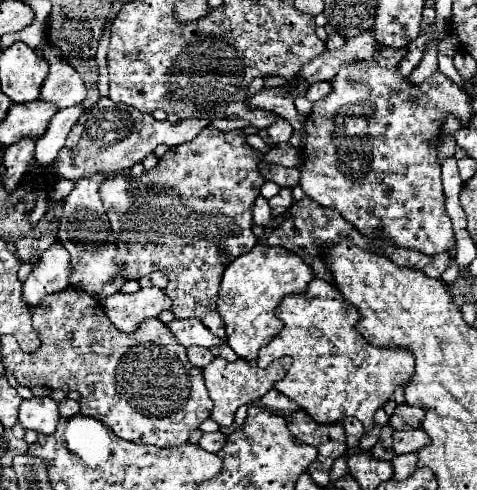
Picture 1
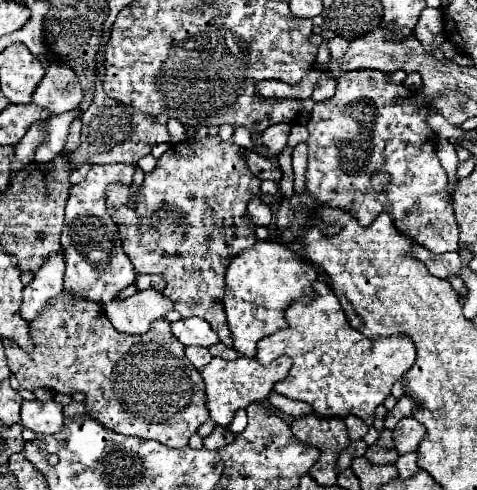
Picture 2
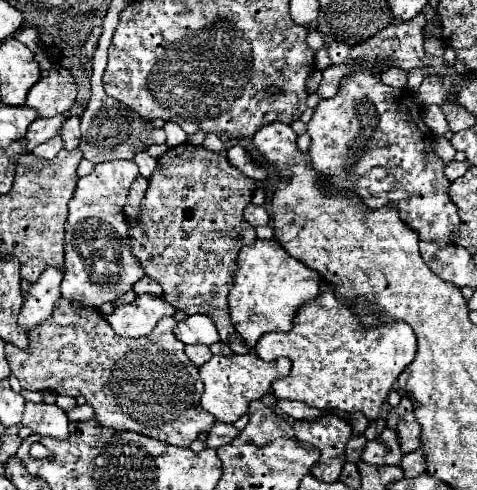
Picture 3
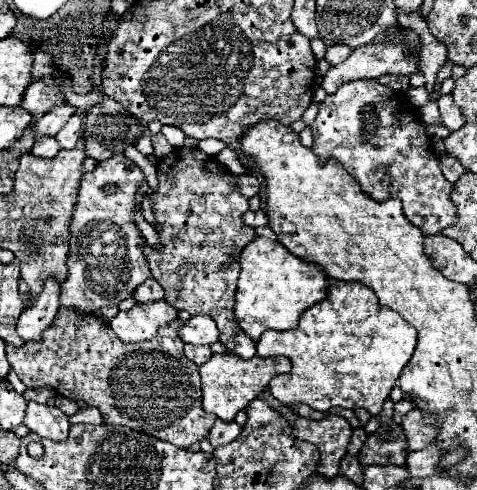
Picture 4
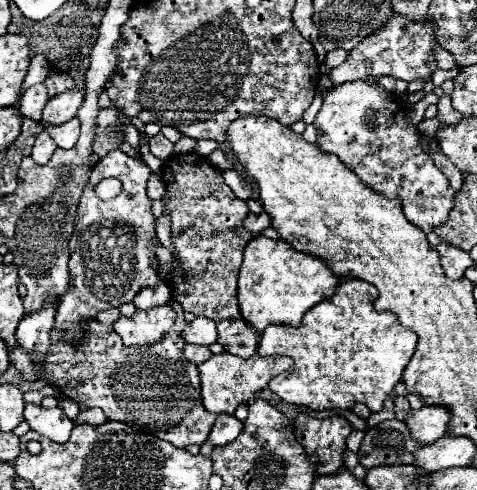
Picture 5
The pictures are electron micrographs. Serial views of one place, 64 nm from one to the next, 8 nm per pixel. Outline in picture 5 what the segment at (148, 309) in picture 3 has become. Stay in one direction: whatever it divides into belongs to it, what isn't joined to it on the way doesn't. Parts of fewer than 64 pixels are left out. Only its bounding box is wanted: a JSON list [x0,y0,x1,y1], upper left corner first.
[114,304,176,346]

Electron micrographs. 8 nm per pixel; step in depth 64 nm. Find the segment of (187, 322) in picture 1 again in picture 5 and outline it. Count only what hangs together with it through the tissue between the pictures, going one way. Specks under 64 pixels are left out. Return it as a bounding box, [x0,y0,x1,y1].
[182,316,216,346]

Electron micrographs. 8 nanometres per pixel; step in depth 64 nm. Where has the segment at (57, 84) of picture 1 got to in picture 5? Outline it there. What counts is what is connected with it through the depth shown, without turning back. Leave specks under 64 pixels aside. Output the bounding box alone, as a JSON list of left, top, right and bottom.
[20,84,48,122]

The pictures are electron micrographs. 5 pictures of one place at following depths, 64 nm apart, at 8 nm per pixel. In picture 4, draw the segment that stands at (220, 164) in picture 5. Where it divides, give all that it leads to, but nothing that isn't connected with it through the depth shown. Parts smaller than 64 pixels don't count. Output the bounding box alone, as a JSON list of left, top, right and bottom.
[216,148,246,174]

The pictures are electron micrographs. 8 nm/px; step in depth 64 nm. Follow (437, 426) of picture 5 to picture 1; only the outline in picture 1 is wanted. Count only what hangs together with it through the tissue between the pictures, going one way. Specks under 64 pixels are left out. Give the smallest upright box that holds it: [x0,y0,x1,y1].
[392,428,428,454]

